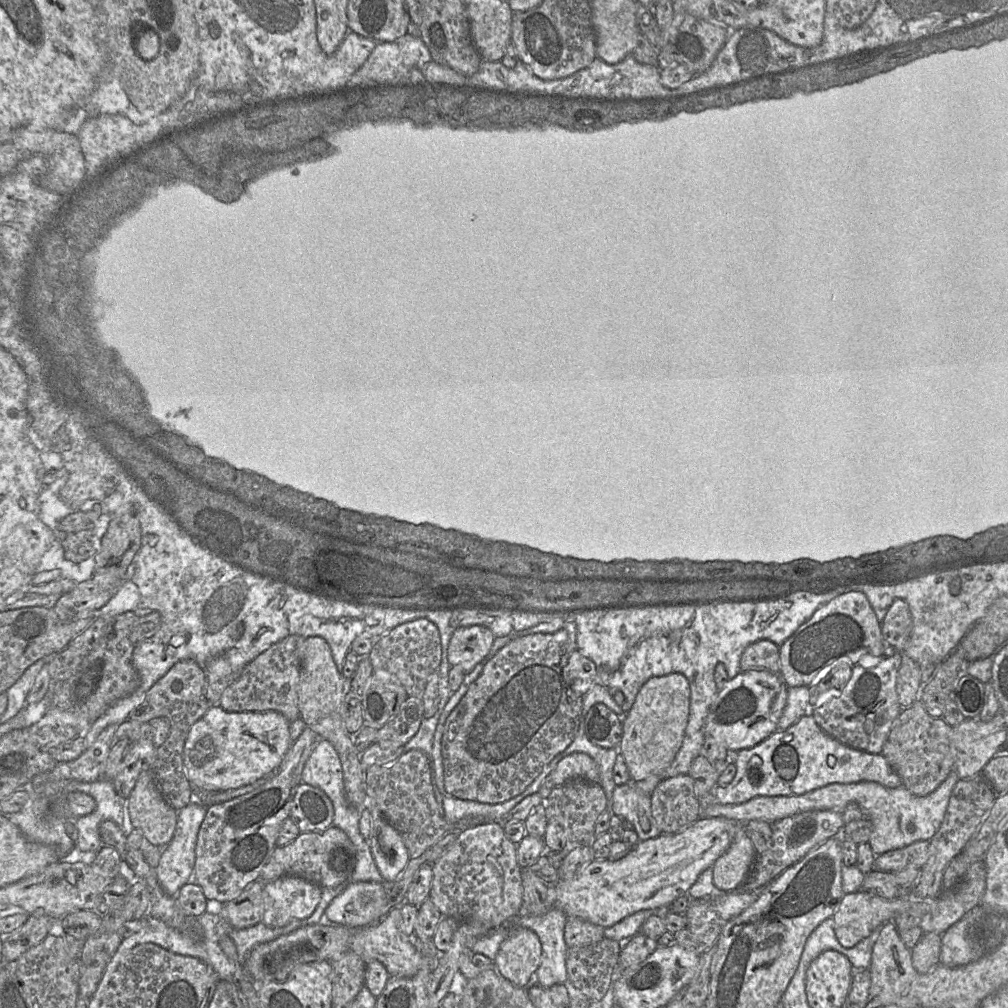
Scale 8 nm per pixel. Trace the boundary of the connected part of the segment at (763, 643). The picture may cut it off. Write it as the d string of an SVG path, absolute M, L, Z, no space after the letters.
M766 639L752 643L743 651L740 667L742 671L764 669L779 674L779 646Z

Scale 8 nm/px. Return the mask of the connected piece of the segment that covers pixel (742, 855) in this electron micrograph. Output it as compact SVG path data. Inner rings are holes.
M737 823L731 845L711 867L713 883L720 892L729 892L740 888L753 867L756 851L743 824Z

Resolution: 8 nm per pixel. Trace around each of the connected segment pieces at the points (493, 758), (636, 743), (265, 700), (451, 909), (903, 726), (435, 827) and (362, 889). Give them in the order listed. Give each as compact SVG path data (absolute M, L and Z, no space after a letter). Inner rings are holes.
M565 630L554 633L538 633L516 638L503 646L487 661L480 675L470 684L448 716L441 740L443 776L446 793L462 800L472 800L485 804L499 804L522 793L542 772L548 763L563 752L574 740L579 728L582 709L582 696L577 695L567 682L567 664L569 659L569 639Z
M680 673L650 678L639 690L631 709L622 717L619 752L632 782L644 780L667 768L678 753L685 735L690 708L690 686Z
M290 635L259 654L223 691L218 705L227 712L277 711L289 722L300 718L298 684L301 647L304 640L305 638L302 636Z
M485 822L461 831L453 845L431 864L433 879L428 898L443 917L456 922L479 922L487 928L487 932L506 926L522 912L522 869L518 865L516 847L506 837L501 822Z
M916 700L911 706L902 708L884 741L881 754L902 779L902 786L917 796L926 796L933 792L954 769L954 754L951 742L953 727L942 718L930 716L923 703Z
M409 750L392 763L374 765L365 770L366 794L387 822L400 834L410 857L418 857L432 847L452 825L439 816L430 784L429 761L420 750Z
M355 882L337 895L319 924L362 928L379 922L390 911L387 891L380 883Z

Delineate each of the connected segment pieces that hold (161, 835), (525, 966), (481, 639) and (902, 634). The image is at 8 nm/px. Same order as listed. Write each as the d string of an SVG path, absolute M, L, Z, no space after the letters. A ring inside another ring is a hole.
M149 770L143 771L127 799L129 825L140 830L154 846L167 846L173 839L177 810L160 793Z
M510 927L510 933L500 945L494 961L497 972L518 987L528 988L531 975L541 961L542 946L538 935L524 927Z
M484 626L457 629L449 642L448 661L450 666L470 672L489 652L495 636Z
M902 599L895 600L881 623L884 643L901 653L910 640L912 629L913 621L908 604Z

